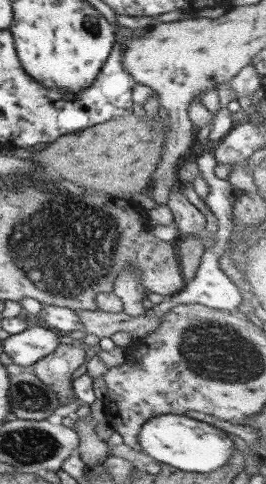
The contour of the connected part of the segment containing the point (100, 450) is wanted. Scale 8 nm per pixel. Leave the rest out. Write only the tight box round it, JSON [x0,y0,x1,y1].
[74,398,108,468]

